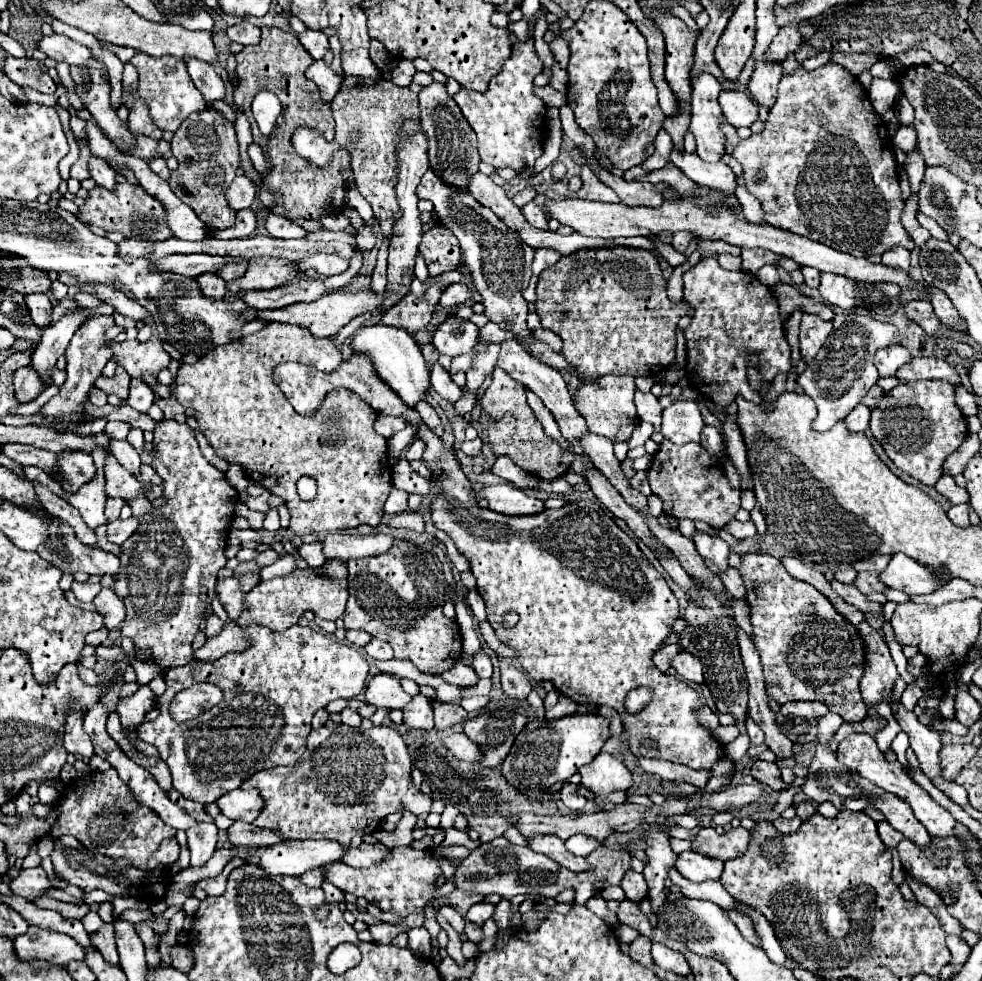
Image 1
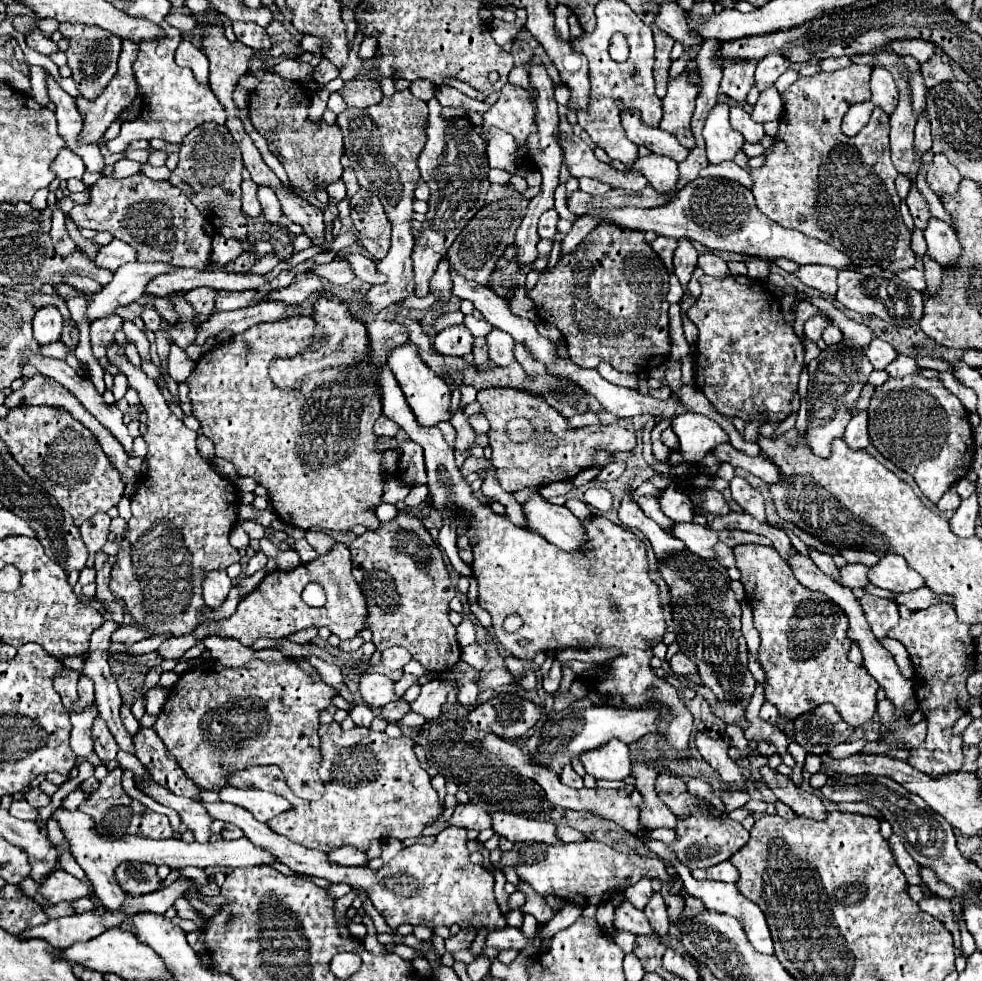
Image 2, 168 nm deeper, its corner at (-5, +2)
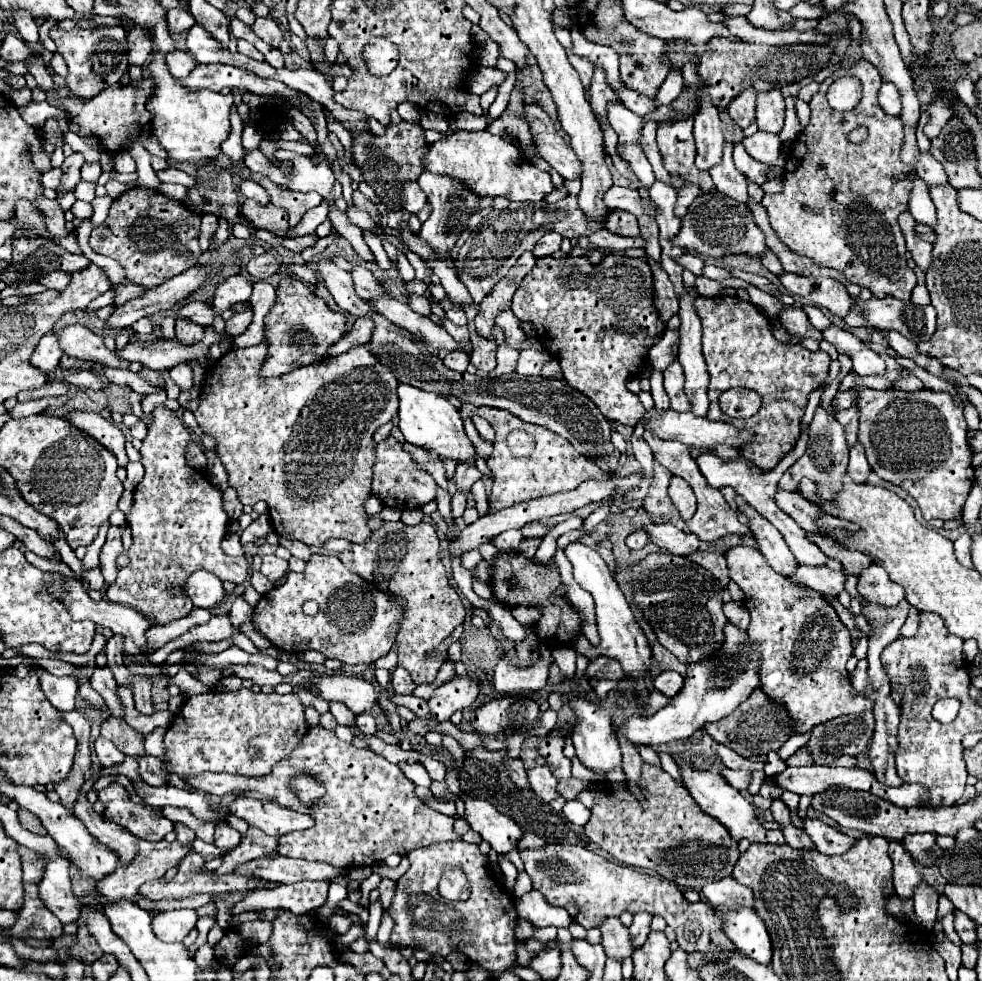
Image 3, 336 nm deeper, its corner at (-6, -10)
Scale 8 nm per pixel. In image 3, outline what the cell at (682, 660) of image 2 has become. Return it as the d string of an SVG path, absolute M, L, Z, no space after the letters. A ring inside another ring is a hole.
M662 672L654 678L656 690L660 690L664 696L670 696L670 698L678 694L682 684L684 684L684 678L678 672Z

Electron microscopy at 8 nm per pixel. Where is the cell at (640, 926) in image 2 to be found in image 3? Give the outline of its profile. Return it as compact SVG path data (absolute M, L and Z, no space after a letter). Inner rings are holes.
M606 918L604 922L600 922L600 932L602 932L602 946L608 958L612 960L624 960L628 956L632 956L634 946L630 942L630 934L628 928L622 926L622 922L618 918Z

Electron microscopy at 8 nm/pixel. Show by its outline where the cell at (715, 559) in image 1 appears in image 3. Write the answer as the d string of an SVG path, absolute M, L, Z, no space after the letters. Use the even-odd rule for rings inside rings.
M646 524L640 530L648 534L648 540L654 542L658 548L678 554L678 556L688 556L698 550L700 540L694 534L684 534L672 524Z

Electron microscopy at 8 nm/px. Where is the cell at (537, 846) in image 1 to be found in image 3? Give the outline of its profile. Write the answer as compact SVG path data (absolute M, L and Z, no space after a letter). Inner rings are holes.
M464 796L464 820L476 830L498 854L512 852L522 838L522 830L508 816L500 814L488 800L476 796Z

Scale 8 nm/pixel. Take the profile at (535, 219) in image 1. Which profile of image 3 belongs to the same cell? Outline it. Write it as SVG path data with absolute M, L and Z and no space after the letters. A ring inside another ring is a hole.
M548 232L548 234L544 234L544 236L536 242L532 254L534 254L536 258L550 256L550 254L554 254L556 250L560 250L560 244L562 244L562 236L556 234L556 232Z

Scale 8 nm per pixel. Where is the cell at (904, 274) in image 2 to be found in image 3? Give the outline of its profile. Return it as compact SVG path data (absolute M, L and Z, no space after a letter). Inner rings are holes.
M918 284L918 286L912 290L912 302L914 302L914 304L920 304L920 306L930 304L930 294L928 294L926 286L920 286L920 284Z

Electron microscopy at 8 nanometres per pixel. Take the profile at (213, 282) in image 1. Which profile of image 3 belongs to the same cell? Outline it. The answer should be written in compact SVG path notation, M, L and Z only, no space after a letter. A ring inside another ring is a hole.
M176 320L176 340L182 344L192 346L194 342L200 342L204 334L204 328L190 322L190 320Z

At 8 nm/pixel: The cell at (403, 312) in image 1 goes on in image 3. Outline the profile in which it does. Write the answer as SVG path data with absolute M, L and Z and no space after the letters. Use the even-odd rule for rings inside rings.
M266 342L258 344L258 346L250 346L250 348L232 348L226 356L222 356L218 362L214 362L206 372L206 382L200 394L200 408L194 412L198 426L212 438L216 438L218 442L218 456L222 460L222 466L228 472L228 484L230 488L236 490L238 500L244 506L254 506L258 500L264 500L268 504L268 516L272 520L272 526L276 530L276 534L286 536L290 540L300 540L308 546L322 546L328 538L344 538L348 542L354 544L362 544L368 540L370 536L370 528L368 528L368 514L364 512L364 500L370 498L370 484L372 484L372 466L374 466L374 432L380 424L386 424L392 420L392 416L396 416L398 412L398 380L394 378L394 374L390 372L388 366L380 364L374 354L368 350L368 346L358 346L356 350L350 350L348 354L342 354L338 358L330 358L324 360L320 364L310 364L306 368L294 370L290 374L286 374L284 378L260 378L258 372L264 364L268 346Z

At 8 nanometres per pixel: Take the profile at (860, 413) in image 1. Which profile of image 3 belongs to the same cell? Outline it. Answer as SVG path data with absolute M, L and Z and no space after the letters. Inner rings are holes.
M860 442L850 450L850 464L848 464L848 476L858 482L858 484L864 484L868 480L868 474L870 474L870 466L868 466L868 460L864 456L864 448L860 446Z

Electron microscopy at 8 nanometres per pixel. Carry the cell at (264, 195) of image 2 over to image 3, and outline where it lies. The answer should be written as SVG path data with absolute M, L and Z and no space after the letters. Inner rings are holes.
M242 180L242 182L238 184L238 190L240 190L246 198L254 198L258 204L268 204L268 202L270 202L268 192L266 192L260 184L256 184L256 182L252 182L252 180Z

